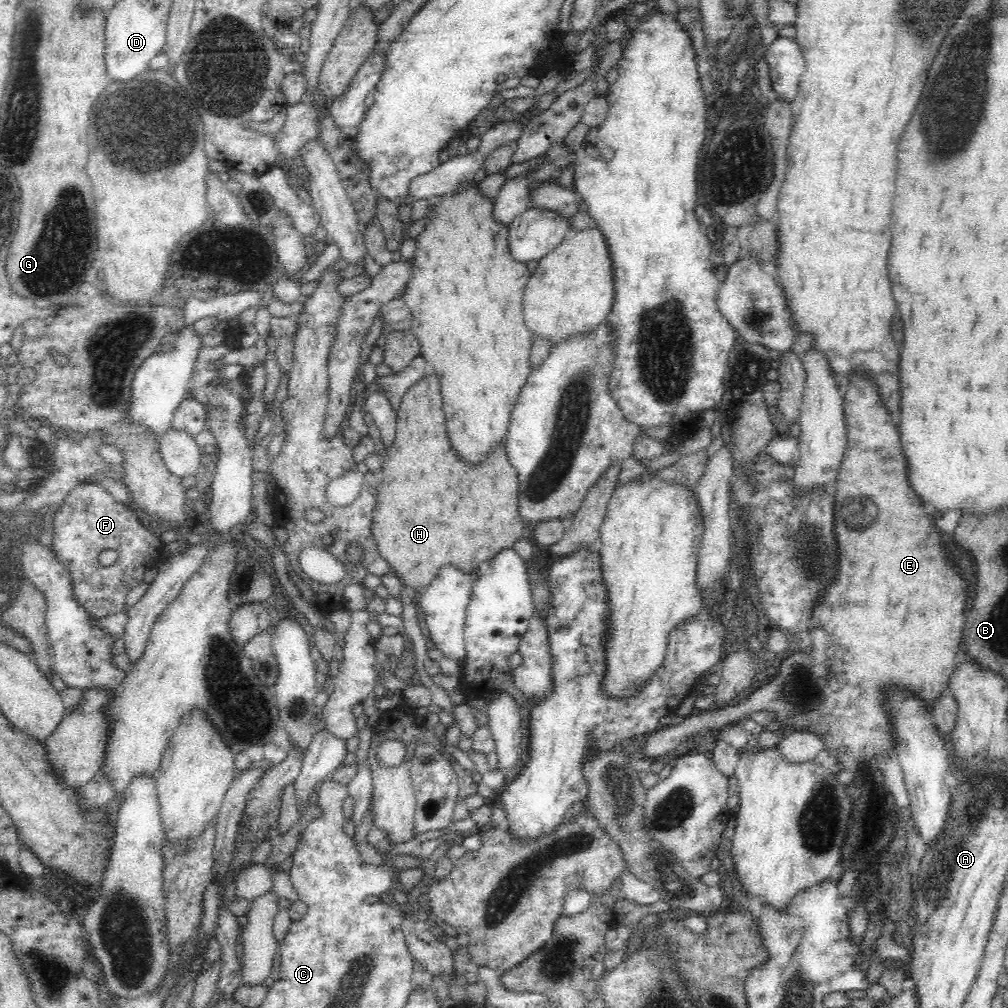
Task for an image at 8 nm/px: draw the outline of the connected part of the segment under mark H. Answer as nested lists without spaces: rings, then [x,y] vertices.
[[[431,369],[426,371],[425,375],[414,385],[408,389],[401,400],[401,405],[396,417],[396,436],[392,445],[386,448],[387,459],[383,462],[382,471],[378,475],[380,484],[377,487],[374,510],[372,514],[371,531],[374,540],[376,541],[376,548],[380,553],[380,557],[390,565],[390,572],[394,572],[395,576],[400,580],[404,587],[411,588],[414,592],[422,591],[422,588],[427,587],[432,580],[437,577],[439,570],[446,565],[456,566],[460,573],[468,574],[474,571],[478,572],[483,569],[491,558],[494,558],[501,550],[513,548],[515,542],[522,537],[528,535],[526,522],[519,513],[518,506],[518,477],[516,476],[516,469],[512,468],[506,455],[505,445],[500,445],[494,449],[490,458],[482,464],[482,466],[470,466],[464,464],[456,452],[452,450],[448,436],[446,436],[446,422],[443,411],[442,397],[440,394],[440,383],[436,373]]]

